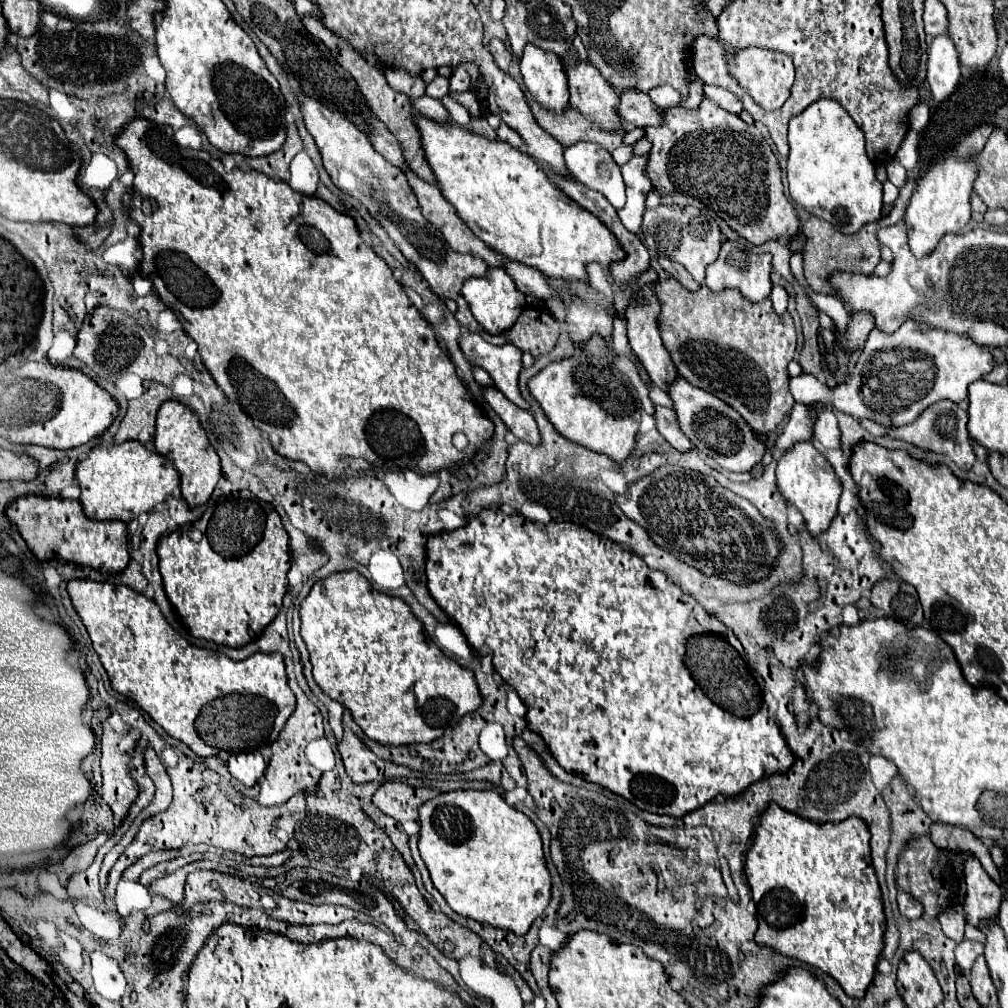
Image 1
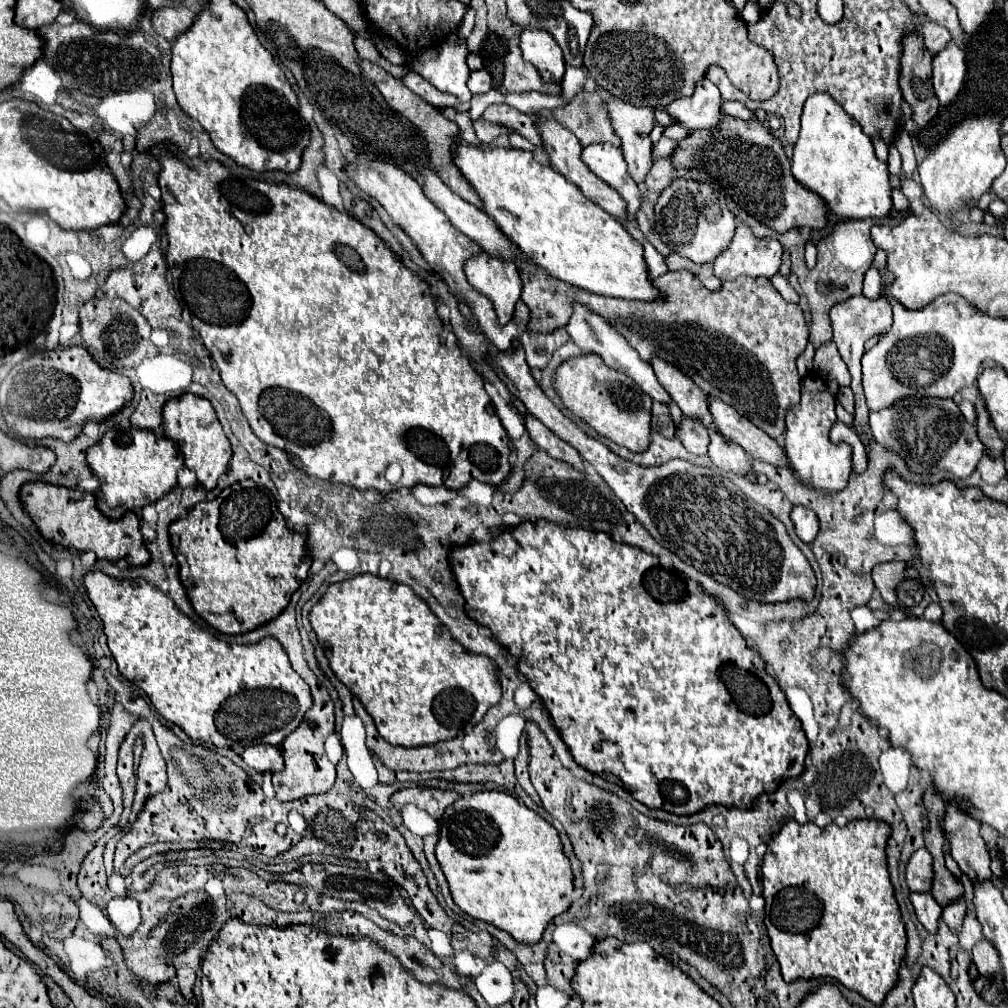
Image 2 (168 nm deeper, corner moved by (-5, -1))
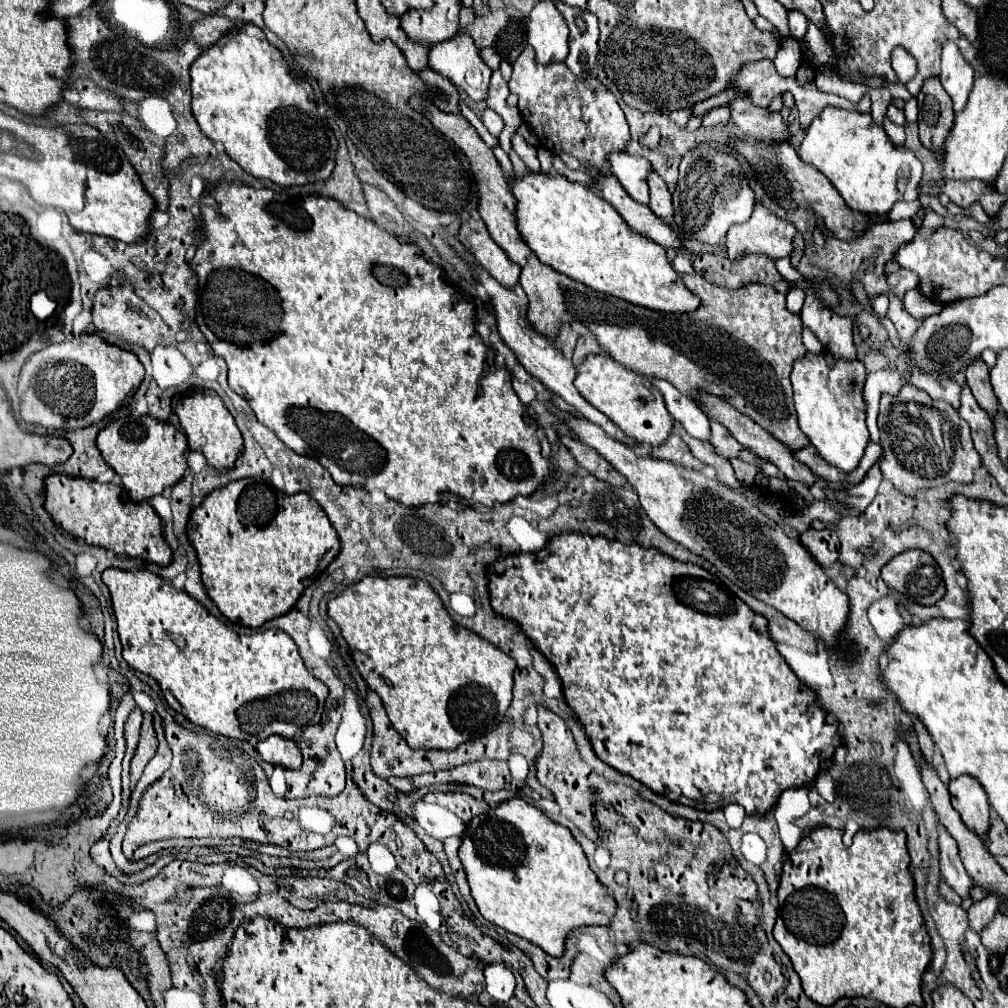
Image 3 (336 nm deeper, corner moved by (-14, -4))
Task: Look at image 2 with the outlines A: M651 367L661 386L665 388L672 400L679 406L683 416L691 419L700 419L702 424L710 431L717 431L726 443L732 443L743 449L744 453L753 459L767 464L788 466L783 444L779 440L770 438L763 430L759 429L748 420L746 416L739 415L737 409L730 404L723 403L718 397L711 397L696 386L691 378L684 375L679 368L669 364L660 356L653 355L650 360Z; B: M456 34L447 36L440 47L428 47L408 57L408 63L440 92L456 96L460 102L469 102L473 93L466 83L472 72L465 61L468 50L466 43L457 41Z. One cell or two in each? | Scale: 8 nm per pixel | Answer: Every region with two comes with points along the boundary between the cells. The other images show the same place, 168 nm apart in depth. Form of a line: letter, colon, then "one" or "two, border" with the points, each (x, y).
A: two, border (708, 396), (708, 411), (716, 430)
B: one

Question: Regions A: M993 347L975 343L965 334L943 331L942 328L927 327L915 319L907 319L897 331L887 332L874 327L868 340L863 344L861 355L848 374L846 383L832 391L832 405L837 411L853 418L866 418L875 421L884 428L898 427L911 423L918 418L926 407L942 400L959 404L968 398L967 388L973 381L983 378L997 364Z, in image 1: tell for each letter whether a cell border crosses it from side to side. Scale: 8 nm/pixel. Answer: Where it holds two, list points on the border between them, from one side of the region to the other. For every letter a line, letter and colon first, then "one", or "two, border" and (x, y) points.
A: one

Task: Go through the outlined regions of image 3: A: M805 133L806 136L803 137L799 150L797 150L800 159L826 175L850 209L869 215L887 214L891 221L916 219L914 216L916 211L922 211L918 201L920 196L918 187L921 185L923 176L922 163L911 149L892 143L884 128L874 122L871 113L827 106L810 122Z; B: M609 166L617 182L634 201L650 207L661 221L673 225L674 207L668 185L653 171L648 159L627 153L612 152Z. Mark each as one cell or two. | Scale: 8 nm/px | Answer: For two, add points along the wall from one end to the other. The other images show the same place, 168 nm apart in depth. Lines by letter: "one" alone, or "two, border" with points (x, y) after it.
A: two, border (917, 200), (898, 201), (887, 213)
B: two, border (652, 170), (646, 182), (648, 185), (647, 206)

